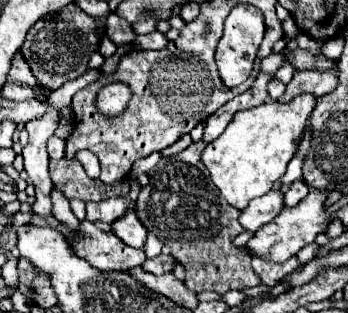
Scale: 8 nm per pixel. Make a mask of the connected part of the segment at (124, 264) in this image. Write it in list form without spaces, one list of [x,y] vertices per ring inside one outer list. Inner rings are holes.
[[[53,215],[48,217],[48,220],[40,218],[40,216],[32,216],[32,220],[28,222],[32,226],[50,226],[50,228],[58,228],[62,230],[62,234],[68,238],[68,244],[72,246],[72,252],[78,256],[78,258],[84,258],[88,264],[92,264],[94,268],[98,270],[130,270],[130,268],[136,268],[140,266],[144,260],[146,260],[146,254],[144,250],[136,250],[132,246],[126,246],[120,238],[116,238],[112,232],[102,232],[100,228],[94,226],[94,222],[88,222],[88,220],[82,220],[80,226],[78,226],[78,234],[74,234],[72,230],[68,230],[68,226],[64,226],[62,222],[58,222]]]

